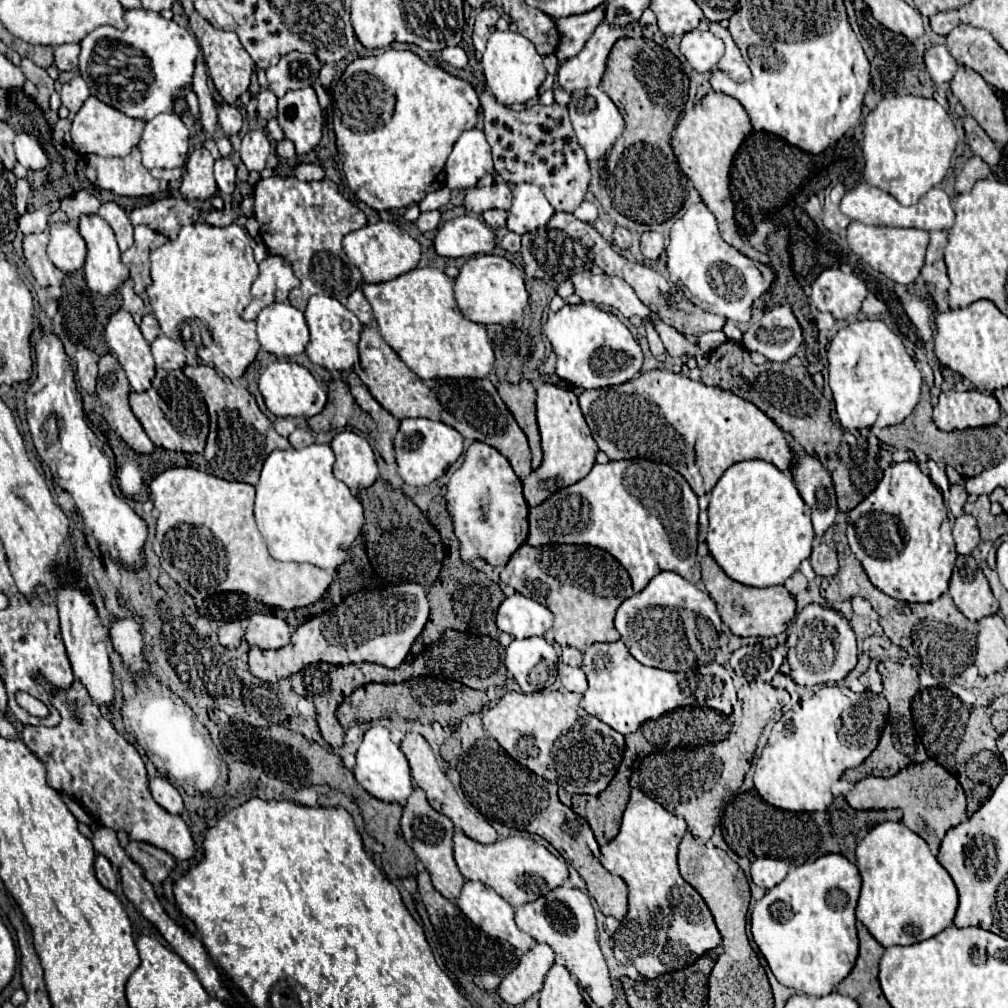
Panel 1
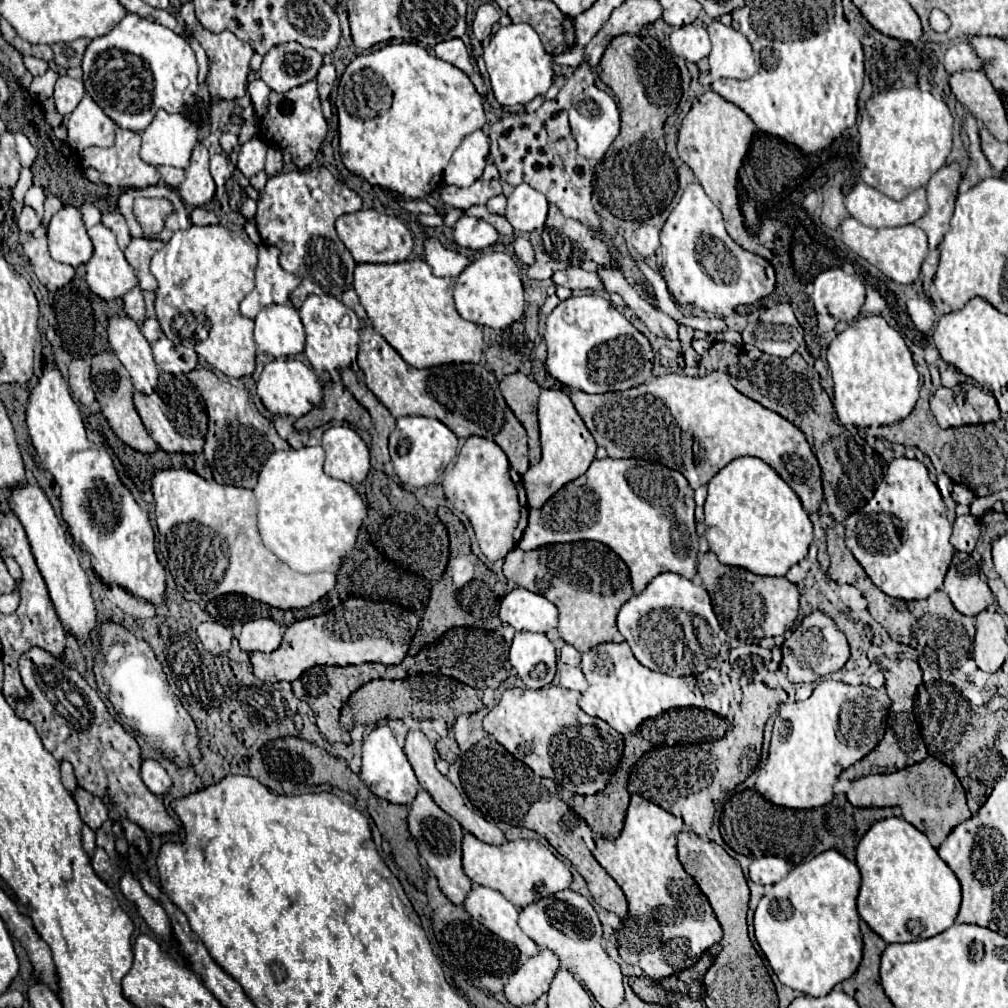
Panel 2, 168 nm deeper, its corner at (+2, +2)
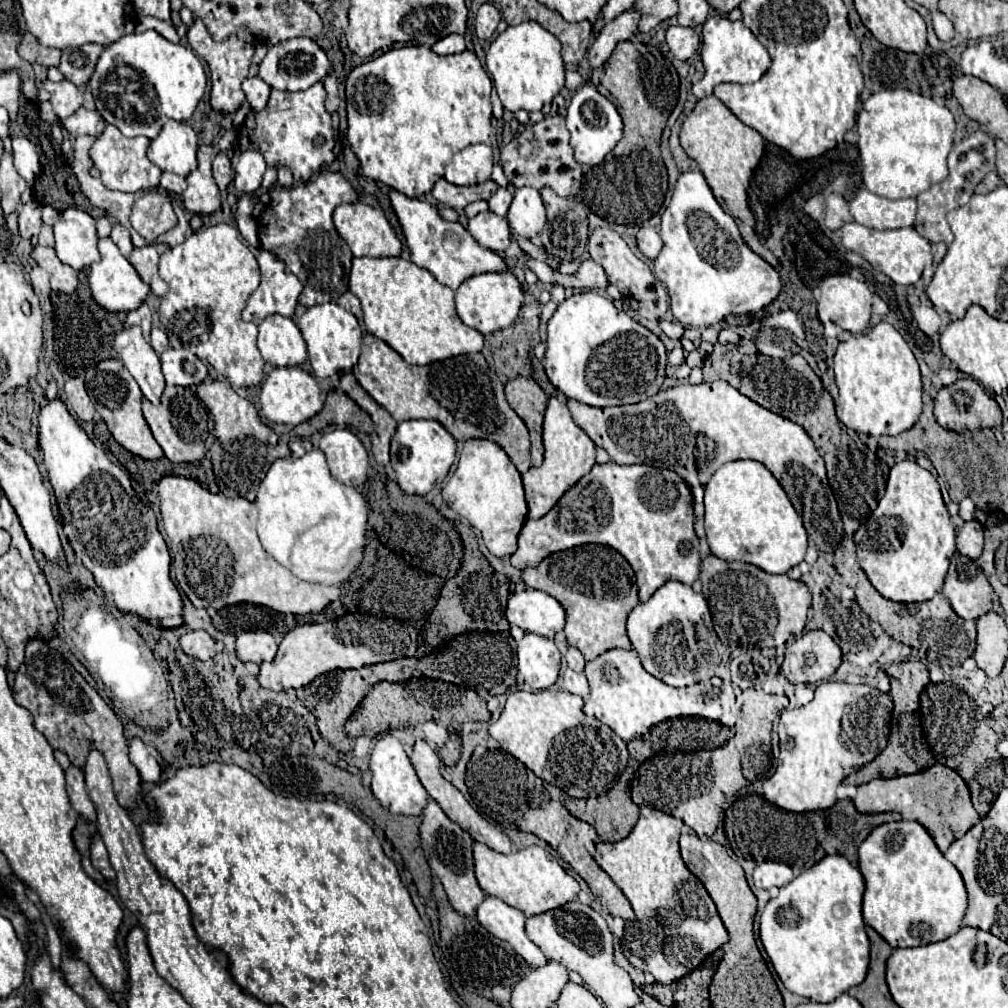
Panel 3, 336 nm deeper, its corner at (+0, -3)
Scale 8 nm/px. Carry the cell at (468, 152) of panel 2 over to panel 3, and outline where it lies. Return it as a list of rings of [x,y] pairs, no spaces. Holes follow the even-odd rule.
[[[485,143],[461,149],[445,167],[445,179],[453,185],[477,185],[491,177],[493,149]]]

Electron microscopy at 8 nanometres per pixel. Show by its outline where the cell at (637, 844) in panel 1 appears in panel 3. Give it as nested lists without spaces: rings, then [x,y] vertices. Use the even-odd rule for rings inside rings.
[[[641,805],[639,809],[639,821],[629,837],[617,843],[605,843],[605,847],[597,847],[595,843],[593,859],[623,891],[635,911],[637,925],[625,929],[621,941],[623,955],[633,967],[651,973],[657,983],[673,983],[689,975],[729,937],[715,903],[679,855],[679,833],[683,821],[647,805]],[[671,913],[679,919],[679,923],[671,921]]]

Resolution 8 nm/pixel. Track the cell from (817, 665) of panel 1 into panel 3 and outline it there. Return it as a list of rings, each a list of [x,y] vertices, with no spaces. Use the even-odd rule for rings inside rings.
[[[821,629],[805,633],[787,651],[781,673],[789,683],[817,683],[829,679],[843,663],[841,647]]]

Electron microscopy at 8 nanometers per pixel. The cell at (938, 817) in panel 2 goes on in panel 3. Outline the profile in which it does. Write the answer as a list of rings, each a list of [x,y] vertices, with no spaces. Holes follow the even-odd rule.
[[[935,763],[933,767],[913,775],[901,775],[893,779],[873,779],[865,785],[859,785],[853,803],[859,813],[897,811],[903,815],[903,819],[921,823],[943,853],[955,839],[963,837],[981,819],[971,805],[965,781],[953,769],[941,763]]]

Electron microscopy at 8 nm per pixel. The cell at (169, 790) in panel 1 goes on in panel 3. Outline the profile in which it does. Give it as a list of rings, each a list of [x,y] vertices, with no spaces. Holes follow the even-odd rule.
[[[131,739],[129,741],[129,757],[131,757],[131,763],[139,769],[139,775],[143,781],[147,781],[151,785],[157,785],[161,781],[165,763],[163,763],[161,755],[155,751],[155,747],[145,745],[139,739]]]

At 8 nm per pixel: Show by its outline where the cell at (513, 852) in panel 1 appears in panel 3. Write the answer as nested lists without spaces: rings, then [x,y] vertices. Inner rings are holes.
[[[539,840],[539,844],[531,845],[533,847],[518,848],[512,843],[512,852],[515,853],[509,853],[509,855],[497,853],[483,843],[473,845],[475,877],[477,877],[477,883],[481,885],[481,889],[487,895],[499,897],[507,905],[523,911],[527,917],[561,907],[567,901],[577,899],[577,893],[579,893],[579,883],[559,865],[559,861],[551,853],[547,853],[545,847],[549,844],[544,840]]]

